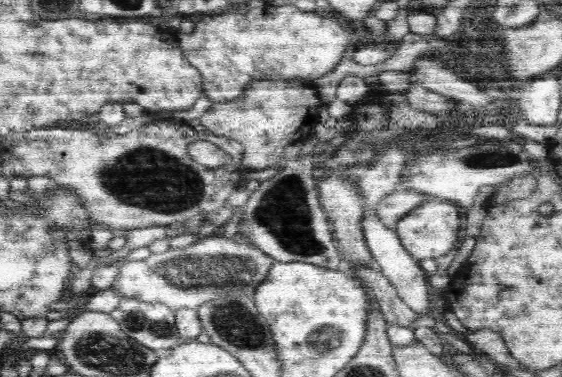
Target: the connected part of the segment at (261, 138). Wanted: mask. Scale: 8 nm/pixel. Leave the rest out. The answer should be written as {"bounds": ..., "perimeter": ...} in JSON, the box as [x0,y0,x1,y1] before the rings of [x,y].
{"bounds":[199,80,324,169],"perimeter":[[[252,80],[234,100],[214,102],[199,121],[210,133],[239,141],[244,146],[240,168],[266,169],[279,164],[284,148],[306,140],[316,123],[323,121],[324,110],[314,86],[284,80]]]}

